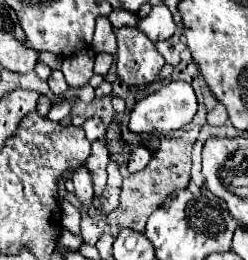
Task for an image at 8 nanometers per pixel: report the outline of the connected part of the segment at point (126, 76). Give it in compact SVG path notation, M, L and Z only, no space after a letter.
M121 26L117 36L117 74L129 86L149 86L165 66L155 44L135 26Z

